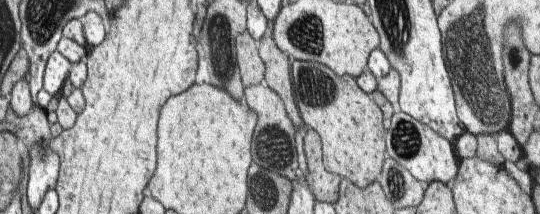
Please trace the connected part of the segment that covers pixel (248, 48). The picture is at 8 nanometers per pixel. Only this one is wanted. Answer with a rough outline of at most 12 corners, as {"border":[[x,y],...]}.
{"border":[[235,37],[234,57],[244,88],[264,82],[259,43]]}

